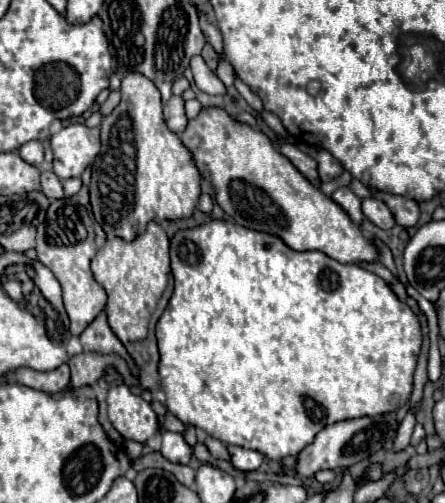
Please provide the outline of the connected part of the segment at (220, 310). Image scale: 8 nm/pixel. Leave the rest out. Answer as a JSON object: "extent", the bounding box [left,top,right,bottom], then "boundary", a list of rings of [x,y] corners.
{"extent":[156,219,422,461],"boundary":[[[212,219],[192,229],[180,229],[170,239],[170,259],[174,275],[174,293],[156,325],[156,337],[160,347],[158,371],[160,387],[166,397],[166,409],[174,413],[182,423],[190,423],[198,429],[204,429],[222,443],[256,449],[262,455],[280,461],[282,457],[298,455],[328,423],[354,419],[360,415],[380,415],[388,411],[398,411],[410,399],[412,377],[422,345],[420,321],[416,313],[406,303],[402,303],[376,273],[358,265],[338,263],[318,251],[294,251],[278,235],[254,231],[224,219]]]}

